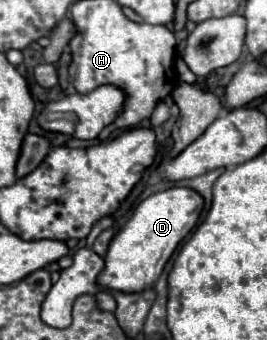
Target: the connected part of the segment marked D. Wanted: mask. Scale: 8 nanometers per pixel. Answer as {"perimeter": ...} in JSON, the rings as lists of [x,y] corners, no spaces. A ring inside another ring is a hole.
{"perimeter":[[[171,187],[143,199],[133,217],[111,239],[105,255],[105,267],[97,275],[97,285],[101,289],[123,293],[139,293],[143,289],[149,289],[159,279],[179,241],[183,241],[197,225],[201,209],[203,197],[197,191],[185,187]]]}

